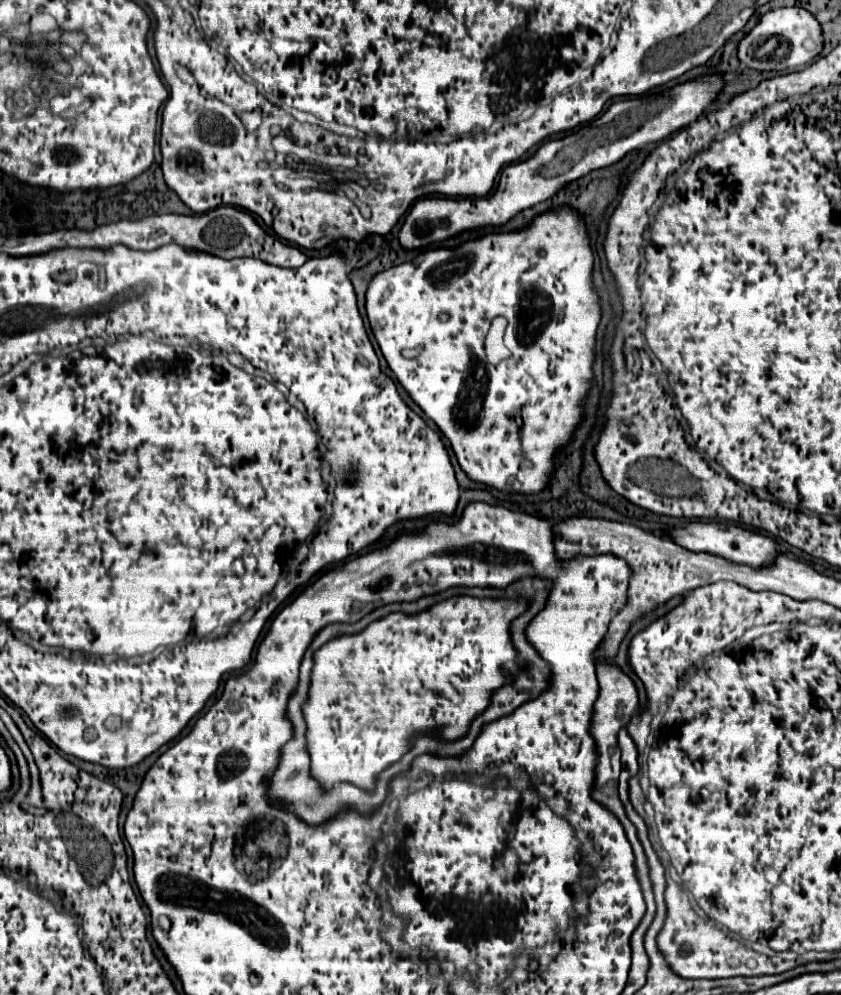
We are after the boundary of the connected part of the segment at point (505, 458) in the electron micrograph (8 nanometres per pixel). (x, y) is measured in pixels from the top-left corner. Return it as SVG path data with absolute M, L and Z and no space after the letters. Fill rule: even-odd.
M560 208L560 210L546 212L546 214L538 216L526 230L508 232L508 234L489 234L493 230L498 232L498 228L502 227L487 227L487 229L480 228L463 232L454 238L449 238L447 242L439 243L439 247L454 248L464 242L456 250L440 248L438 252L418 253L416 260L412 260L408 264L402 264L402 266L394 266L394 268L378 274L370 282L368 292L366 292L366 311L365 299L362 300L362 304L359 305L359 302L357 304L364 320L368 338L379 357L381 370L393 379L404 402L418 415L423 416L426 414L430 420L434 420L434 424L440 428L440 432L450 440L454 452L451 446L448 446L448 444L445 445L460 487L462 489L483 489L482 484L488 484L488 486L494 486L494 488L498 488L502 492L534 494L534 492L540 492L540 490L546 488L546 484L550 480L550 474L552 474L552 456L554 456L554 452L558 452L564 444L570 442L572 432L576 430L576 426L580 422L580 416L582 416L582 406L580 404L586 398L586 392L588 392L590 380L592 380L592 358L594 358L592 356L592 348L594 348L594 340L596 340L596 328L598 328L598 322L601 320L601 307L598 296L593 290L592 250L590 250L590 242L588 242L588 236L586 236L584 220L580 218L580 214L576 214L570 208ZM442 314L446 314L446 320L440 320ZM496 316L504 316L508 320L508 328L513 329L508 336L508 348L510 348L512 356L506 358L506 360L502 360L500 364L490 364L486 360L486 352L484 352L484 336L486 336L486 332L488 332L488 328L490 328L490 324L492 324L492 320ZM404 350L414 350L414 358L406 358L402 354Z

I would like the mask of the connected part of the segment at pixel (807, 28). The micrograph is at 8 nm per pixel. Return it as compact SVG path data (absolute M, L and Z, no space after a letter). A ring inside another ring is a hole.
M778 8L760 16L760 22L740 40L738 60L746 68L770 72L794 72L808 66L822 52L822 28L804 8Z

